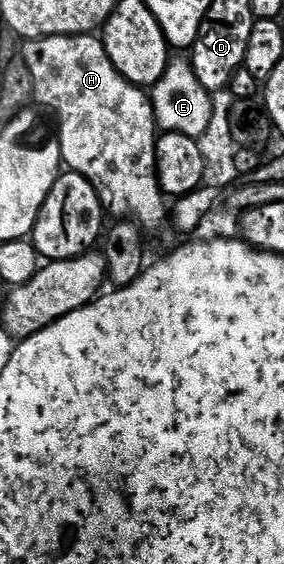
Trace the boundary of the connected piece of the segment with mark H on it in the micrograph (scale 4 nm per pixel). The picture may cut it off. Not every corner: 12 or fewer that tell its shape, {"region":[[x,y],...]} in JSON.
{"region":[[95,34],[22,45],[104,213],[169,220],[150,95]]}

